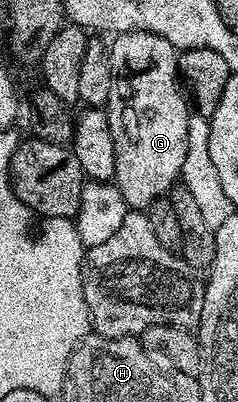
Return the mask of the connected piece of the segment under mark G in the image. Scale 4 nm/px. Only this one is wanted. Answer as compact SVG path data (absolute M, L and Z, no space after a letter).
M123 31L116 36L113 48L107 51L111 65L111 93L107 114L111 137L115 141L115 173L113 179L129 209L147 209L156 199L163 199L173 190L181 177L183 157L187 157L187 125L190 104L183 94L177 74L177 48L155 33Z

